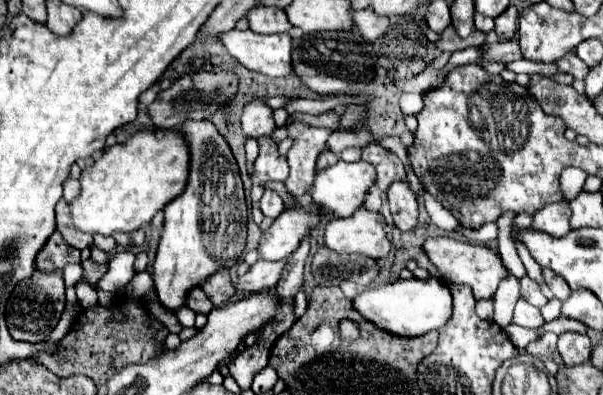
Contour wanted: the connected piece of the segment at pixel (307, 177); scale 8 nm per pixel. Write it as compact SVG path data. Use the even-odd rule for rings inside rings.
M300 120L288 122L286 130L294 144L288 152L290 176L284 184L296 198L300 198L312 184L312 178L316 174L316 160L326 148L326 140L333 131L330 128L310 126Z

